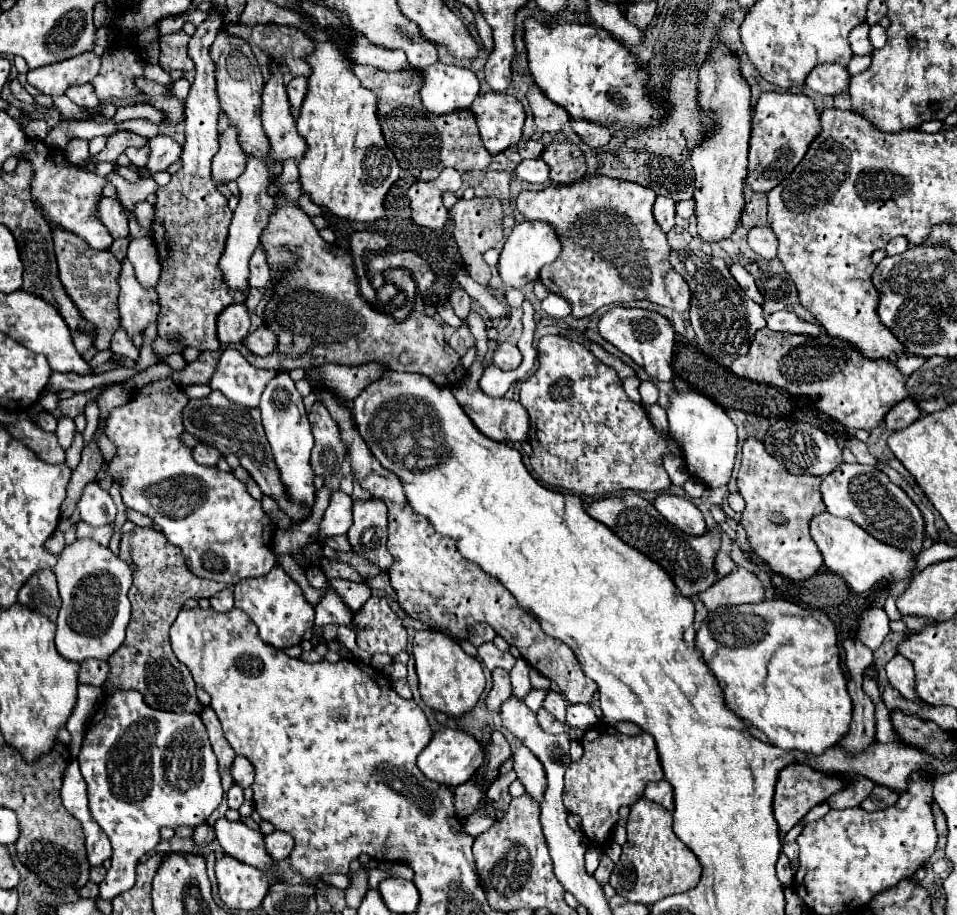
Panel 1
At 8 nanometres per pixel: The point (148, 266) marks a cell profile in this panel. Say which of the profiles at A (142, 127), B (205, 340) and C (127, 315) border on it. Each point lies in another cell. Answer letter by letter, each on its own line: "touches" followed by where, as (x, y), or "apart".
A: apart
B: touches (159, 262)
C: touches (135, 276)

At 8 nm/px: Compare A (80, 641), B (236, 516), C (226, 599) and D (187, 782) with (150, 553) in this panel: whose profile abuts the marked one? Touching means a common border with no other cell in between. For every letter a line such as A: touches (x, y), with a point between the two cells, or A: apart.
A: touches (129, 602)
B: touches (186, 560)
C: touches (219, 591)
D: touches (147, 702)

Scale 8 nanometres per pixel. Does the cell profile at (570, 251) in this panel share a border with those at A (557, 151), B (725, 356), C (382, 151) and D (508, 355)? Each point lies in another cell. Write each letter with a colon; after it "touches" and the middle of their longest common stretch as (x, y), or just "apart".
A: touches (563, 183)
B: touches (683, 278)
C: apart
D: apart

